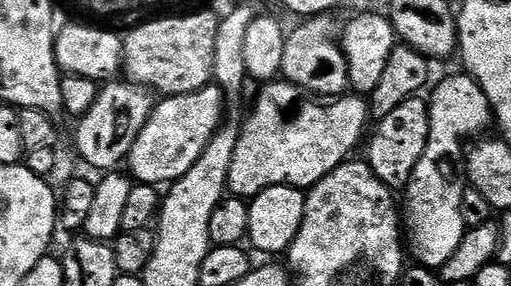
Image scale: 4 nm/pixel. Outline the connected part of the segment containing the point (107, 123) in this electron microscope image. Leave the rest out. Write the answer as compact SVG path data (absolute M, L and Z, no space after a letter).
M111 80L100 89L97 100L93 100L93 108L85 117L78 119L73 137L73 145L78 153L78 157L88 162L99 172L111 172L116 169L119 161L126 159L130 155L133 144L145 128L153 109L152 95L142 86L136 86L130 80Z

